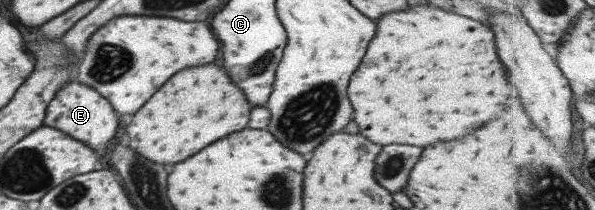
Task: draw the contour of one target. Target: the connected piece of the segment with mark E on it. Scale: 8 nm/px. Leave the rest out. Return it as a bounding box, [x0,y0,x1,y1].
[43,79,119,150]

